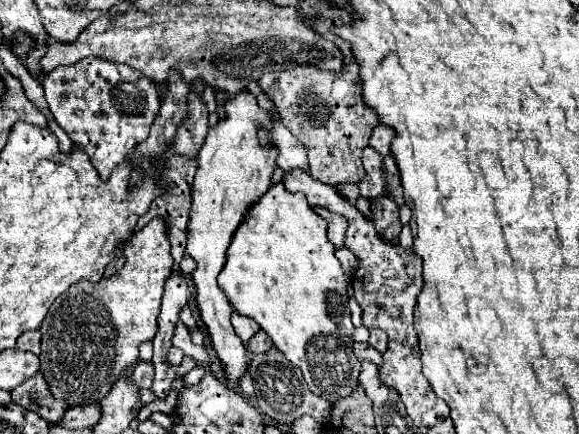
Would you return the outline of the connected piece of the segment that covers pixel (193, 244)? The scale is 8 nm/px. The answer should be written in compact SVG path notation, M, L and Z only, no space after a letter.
M244 89L244 93L238 93L238 97L234 99L226 99L224 111L226 117L210 127L204 147L198 153L198 171L192 185L192 211L188 221L186 253L198 263L192 279L196 283L196 299L200 315L208 327L212 347L216 349L218 359L224 365L228 383L236 383L238 377L244 373L248 359L244 343L234 333L230 323L232 305L230 301L226 301L226 295L218 287L216 279L226 261L226 249L230 245L234 229L240 225L248 207L256 203L272 183L270 179L276 169L278 149L274 145L260 145L258 131L268 129L274 119L266 109L258 105L256 97L248 89Z

